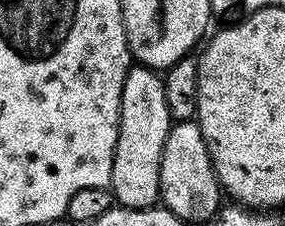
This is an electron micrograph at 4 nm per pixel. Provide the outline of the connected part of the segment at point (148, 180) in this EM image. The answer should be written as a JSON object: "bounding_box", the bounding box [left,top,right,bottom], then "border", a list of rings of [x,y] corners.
{"bounding_box":[109,66,171,208],"border":[[[144,66],[129,69],[123,82],[119,138],[109,183],[114,201],[123,208],[152,208],[161,195],[159,162],[171,127],[165,82],[160,71]]]}

